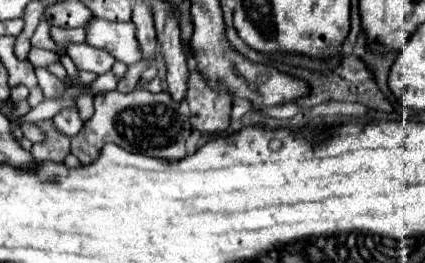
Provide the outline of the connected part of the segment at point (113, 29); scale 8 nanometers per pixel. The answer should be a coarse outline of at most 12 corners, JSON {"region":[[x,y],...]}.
{"region":[[93,18],[89,44],[131,64],[143,56],[133,22]]}

